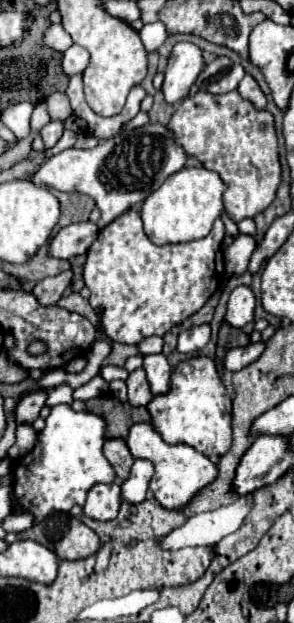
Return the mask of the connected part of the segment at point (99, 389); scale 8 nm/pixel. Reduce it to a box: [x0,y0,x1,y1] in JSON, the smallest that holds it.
[74,376,108,400]

